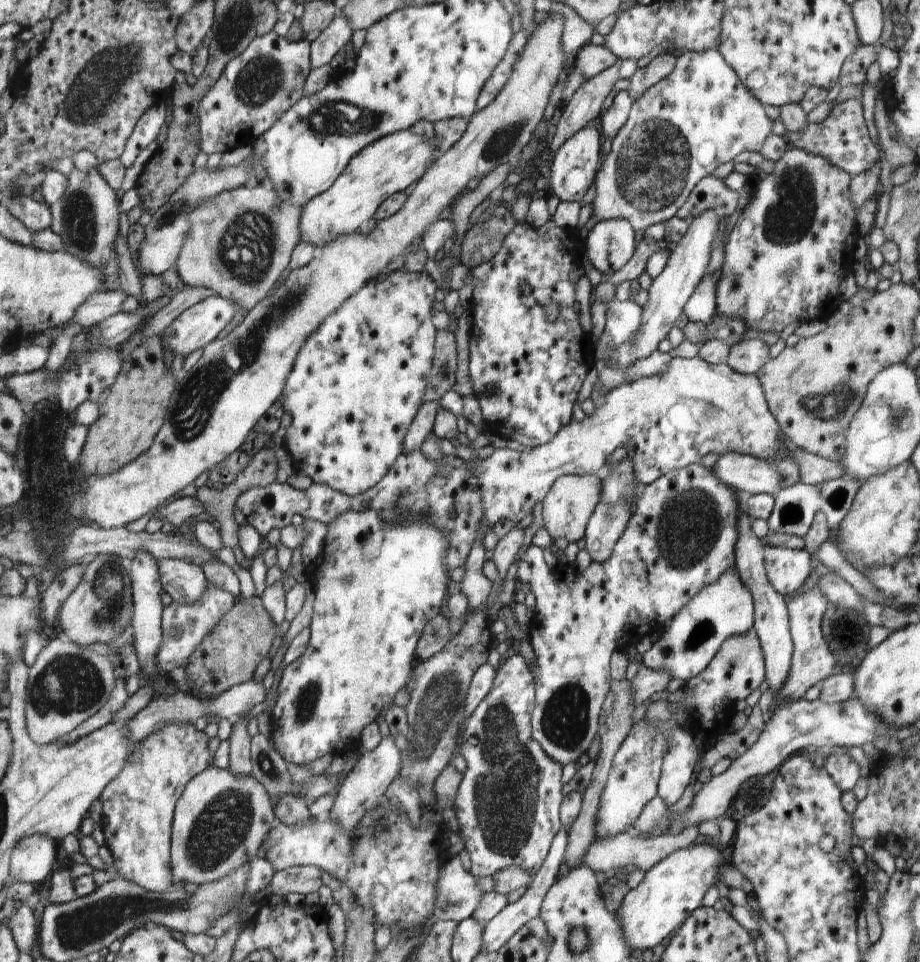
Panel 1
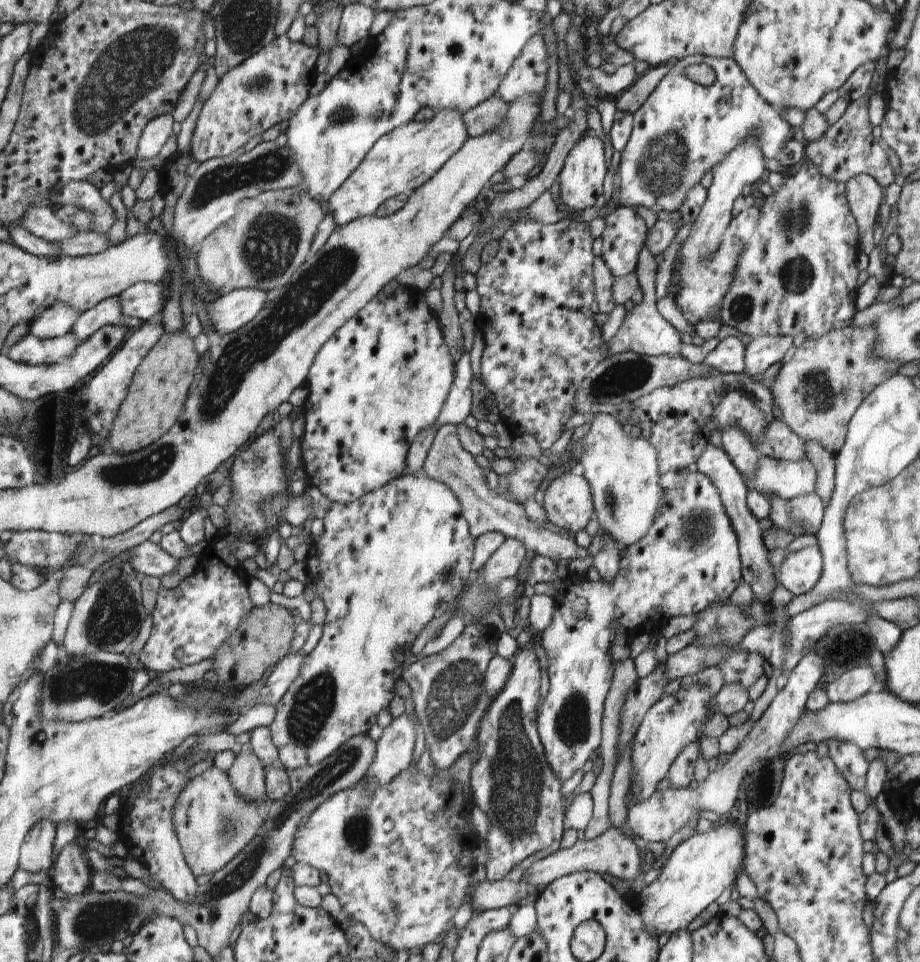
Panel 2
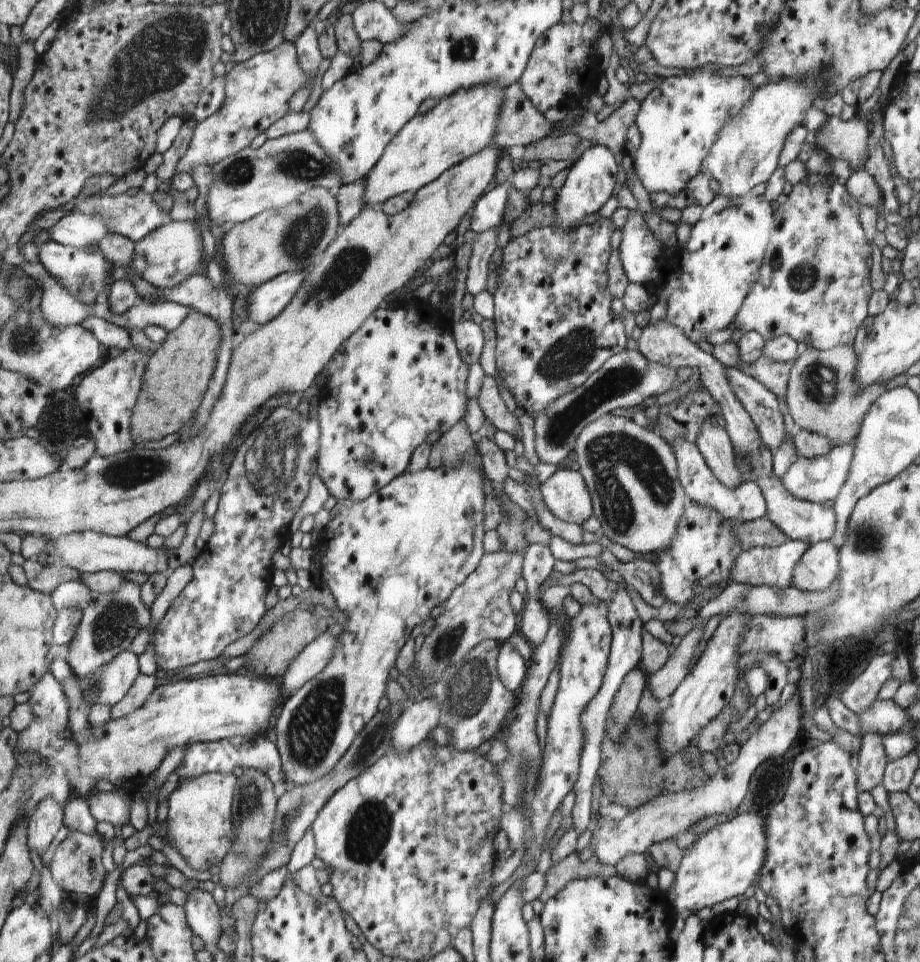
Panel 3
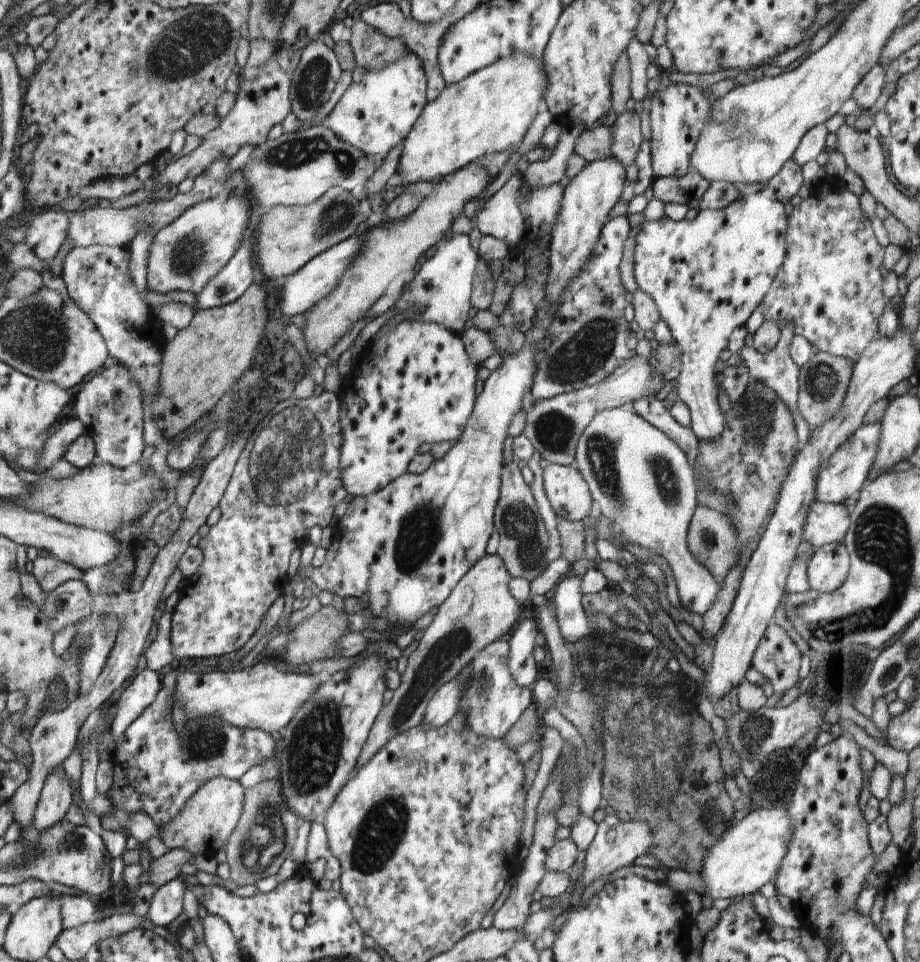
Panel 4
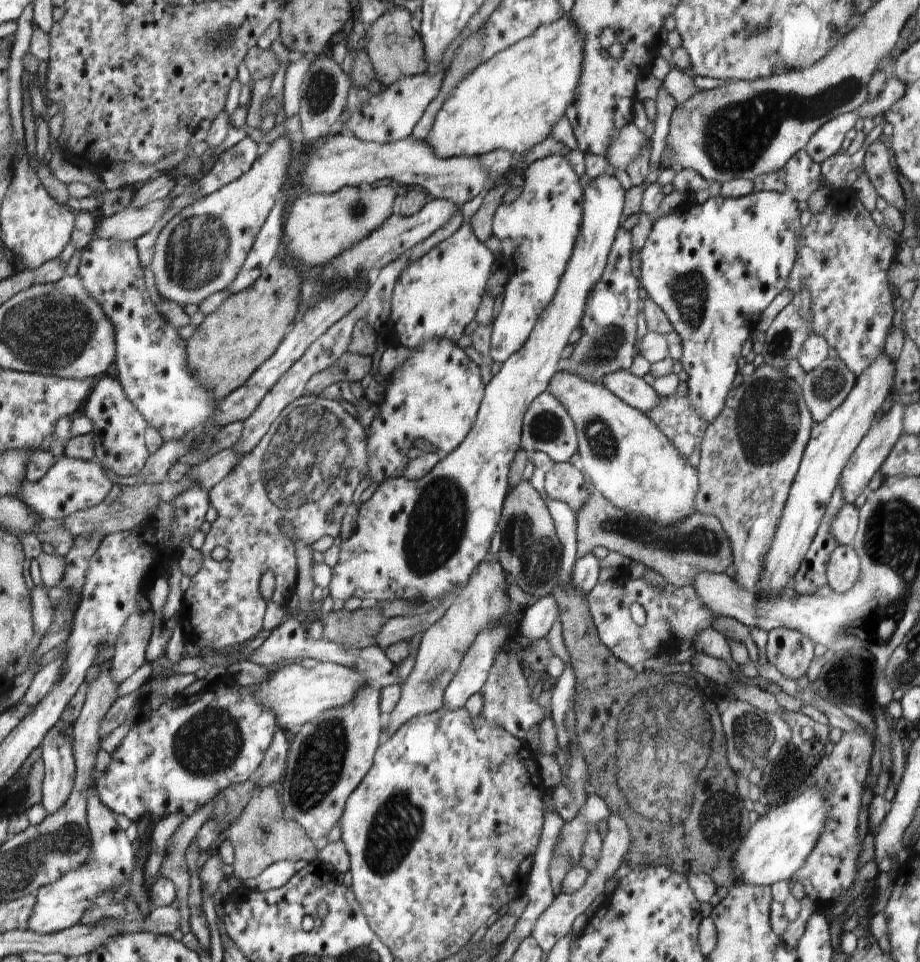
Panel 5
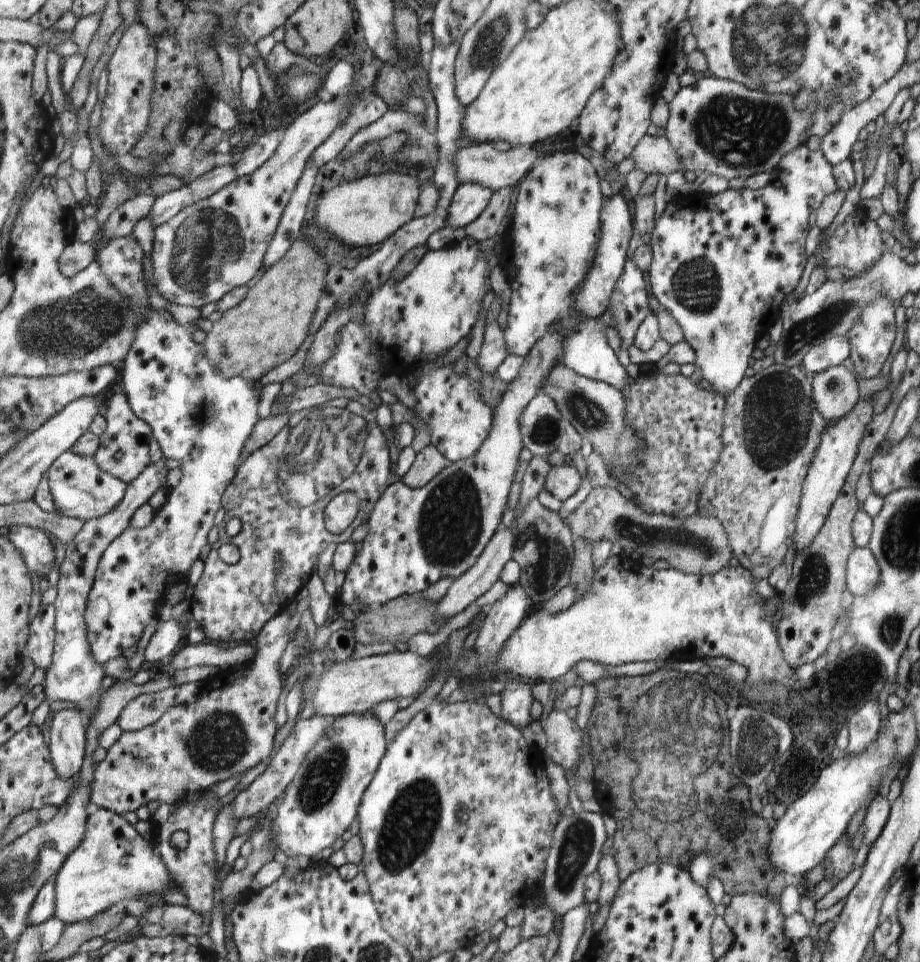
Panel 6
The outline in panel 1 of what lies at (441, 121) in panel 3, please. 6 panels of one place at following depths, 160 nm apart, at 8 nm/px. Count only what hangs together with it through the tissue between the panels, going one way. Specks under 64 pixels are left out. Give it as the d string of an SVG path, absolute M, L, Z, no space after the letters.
M406 129L379 139L376 146L368 145L368 150L364 150L348 170L343 170L344 174L340 173L340 182L336 182L332 190L324 191L300 207L303 208L299 220L300 241L323 247L339 237L358 232L366 220L375 216L384 200L416 182L438 156L435 136L429 143Z

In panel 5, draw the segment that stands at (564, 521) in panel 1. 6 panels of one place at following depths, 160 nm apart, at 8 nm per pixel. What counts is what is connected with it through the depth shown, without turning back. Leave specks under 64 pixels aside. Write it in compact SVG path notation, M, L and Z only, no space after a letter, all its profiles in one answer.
M569 462L556 463L553 469L545 473L544 488L551 499L565 502L575 514L590 498L582 470L578 464Z

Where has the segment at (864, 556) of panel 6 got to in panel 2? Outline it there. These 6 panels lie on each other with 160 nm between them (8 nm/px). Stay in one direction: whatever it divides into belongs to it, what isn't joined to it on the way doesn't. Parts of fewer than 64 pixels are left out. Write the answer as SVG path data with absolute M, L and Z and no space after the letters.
M808 546L796 552L790 552L780 568L776 569L775 578L792 596L808 594L820 580L824 562L820 546Z

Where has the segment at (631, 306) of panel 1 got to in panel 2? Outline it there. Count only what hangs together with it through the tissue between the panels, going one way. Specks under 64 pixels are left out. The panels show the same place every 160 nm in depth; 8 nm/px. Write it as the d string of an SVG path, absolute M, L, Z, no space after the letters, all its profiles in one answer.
M644 249L642 251L642 255L639 258L638 268L635 270L636 277L639 281L639 287L641 287L644 298L642 298L642 302L640 304L635 305L630 312L624 316L624 322L622 322L622 326L620 326L620 330L618 333L608 342L608 355L632 351L639 355L646 356L674 356L674 354L678 354L680 356L682 354L682 340L681 336L668 322L664 320L661 312L658 311L656 301L657 298L655 296L655 280L657 274L657 263L650 254L650 250Z

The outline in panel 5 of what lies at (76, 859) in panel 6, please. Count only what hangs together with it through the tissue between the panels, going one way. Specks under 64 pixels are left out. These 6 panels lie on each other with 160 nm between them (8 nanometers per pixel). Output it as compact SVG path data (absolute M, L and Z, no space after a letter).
M95 784L88 790L88 824L92 829L92 846L91 854L89 855L88 862L80 867L78 870L67 872L63 874L56 882L41 886L36 892L36 900L26 921L26 928L29 931L37 932L41 935L55 933L61 930L66 930L68 927L75 925L79 922L80 917L84 914L84 910L92 906L96 902L100 902L100 896L104 890L114 886L122 886L126 880L126 874L132 876L136 868L136 854L132 844L128 842L128 838L124 836L124 832L118 828L113 812L110 808L106 808L104 803L100 804L99 794L95 791Z

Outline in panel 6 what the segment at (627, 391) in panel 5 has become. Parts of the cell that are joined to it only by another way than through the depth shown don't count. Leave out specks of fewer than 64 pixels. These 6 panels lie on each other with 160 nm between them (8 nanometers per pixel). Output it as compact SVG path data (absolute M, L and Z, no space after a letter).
M598 318L589 319L588 321L583 319L576 326L573 326L565 339L563 362L578 374L584 375L589 379L608 383L613 387L616 386L622 392L631 384L632 378L626 373L625 367L620 364L618 357L614 354L614 350L608 345L608 340L604 335L605 327L599 322Z

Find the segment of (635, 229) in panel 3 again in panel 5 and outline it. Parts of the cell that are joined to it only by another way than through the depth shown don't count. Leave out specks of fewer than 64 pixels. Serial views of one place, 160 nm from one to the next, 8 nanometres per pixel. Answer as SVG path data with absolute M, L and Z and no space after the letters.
M805 149L798 150L784 168L761 174L753 180L754 190L740 198L710 197L702 204L678 206L668 216L653 222L650 234L638 251L641 260L639 274L647 295L664 311L681 338L680 362L688 374L688 400L708 424L718 418L730 396L732 380L736 378L736 360L748 332L754 331L762 310L784 290L786 278L798 258L800 214L797 203L806 202L822 180L821 166L814 162Z

